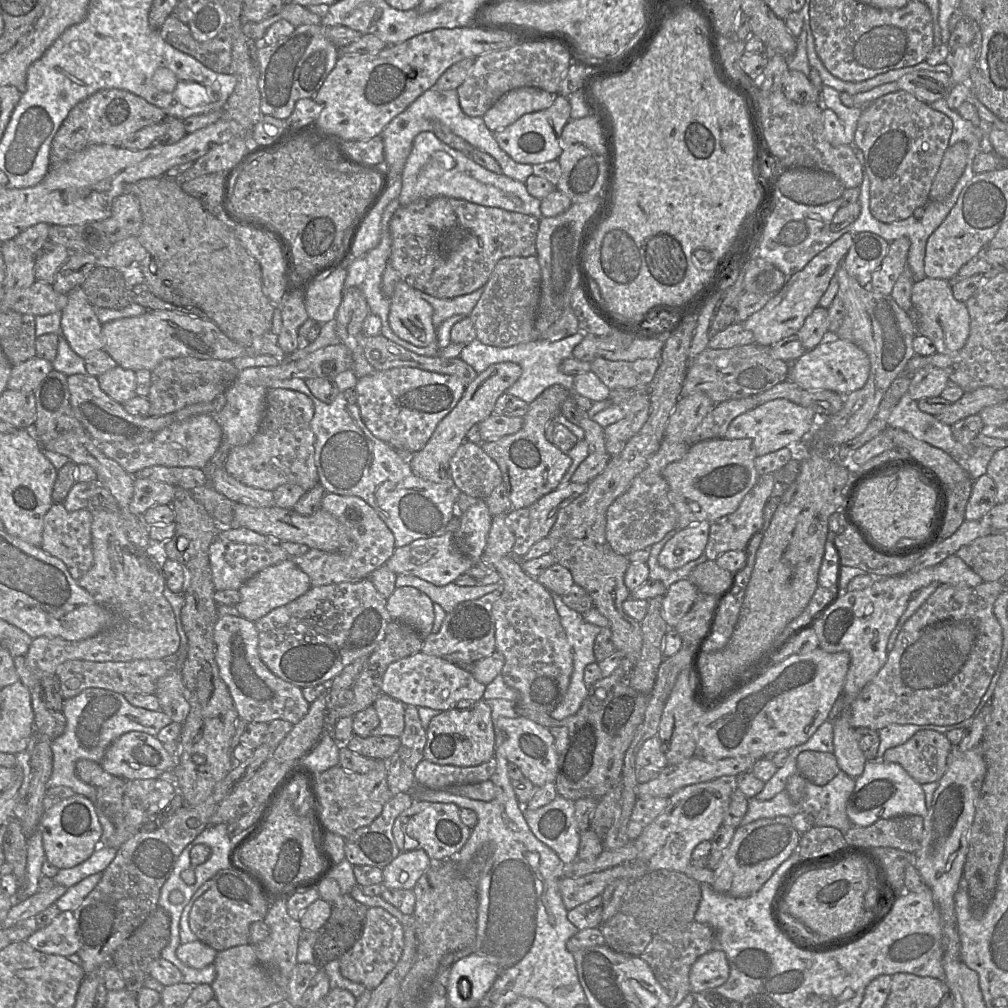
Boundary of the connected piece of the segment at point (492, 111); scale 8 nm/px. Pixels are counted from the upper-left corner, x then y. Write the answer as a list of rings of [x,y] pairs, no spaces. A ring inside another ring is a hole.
[[[535,87],[516,88],[500,97],[482,117],[491,131],[498,131],[526,113],[550,107],[557,95]]]

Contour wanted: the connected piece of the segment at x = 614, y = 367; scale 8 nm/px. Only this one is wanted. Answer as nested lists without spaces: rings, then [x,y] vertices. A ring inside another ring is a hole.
[[[595,358],[591,371],[610,389],[648,388],[660,364],[660,358],[633,362]]]

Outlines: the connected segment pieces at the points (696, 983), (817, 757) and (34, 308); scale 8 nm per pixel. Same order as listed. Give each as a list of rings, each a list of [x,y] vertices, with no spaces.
[[[711,950],[700,956],[690,970],[691,993],[704,993],[724,984],[730,974],[727,956],[722,950]]]
[[[805,750],[797,757],[797,770],[809,782],[824,786],[840,771],[834,753]]]
[[[35,281],[20,293],[12,310],[34,316],[62,312],[67,304],[67,294],[54,291],[50,283]]]

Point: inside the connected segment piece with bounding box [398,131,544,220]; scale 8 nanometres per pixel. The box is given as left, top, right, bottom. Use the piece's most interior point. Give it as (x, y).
(422, 177)

